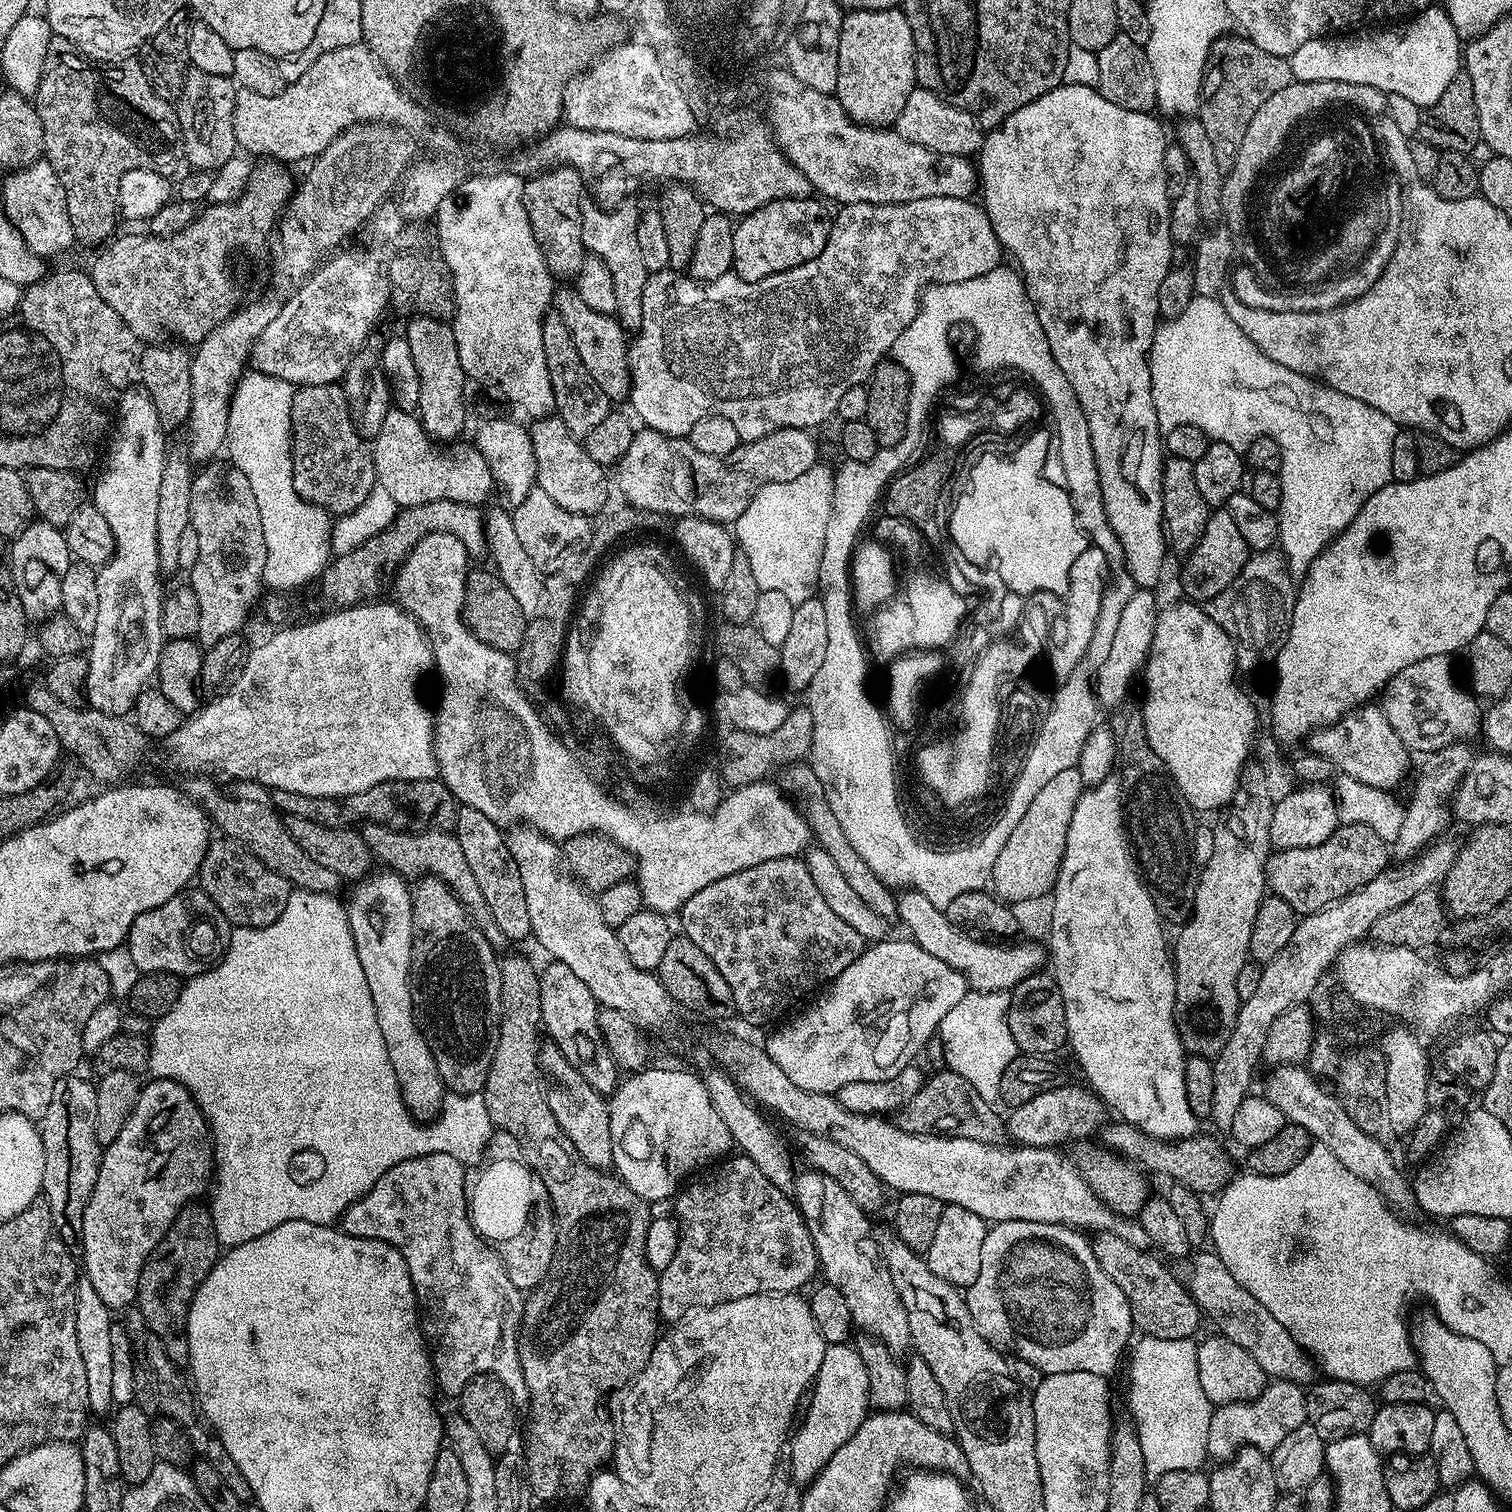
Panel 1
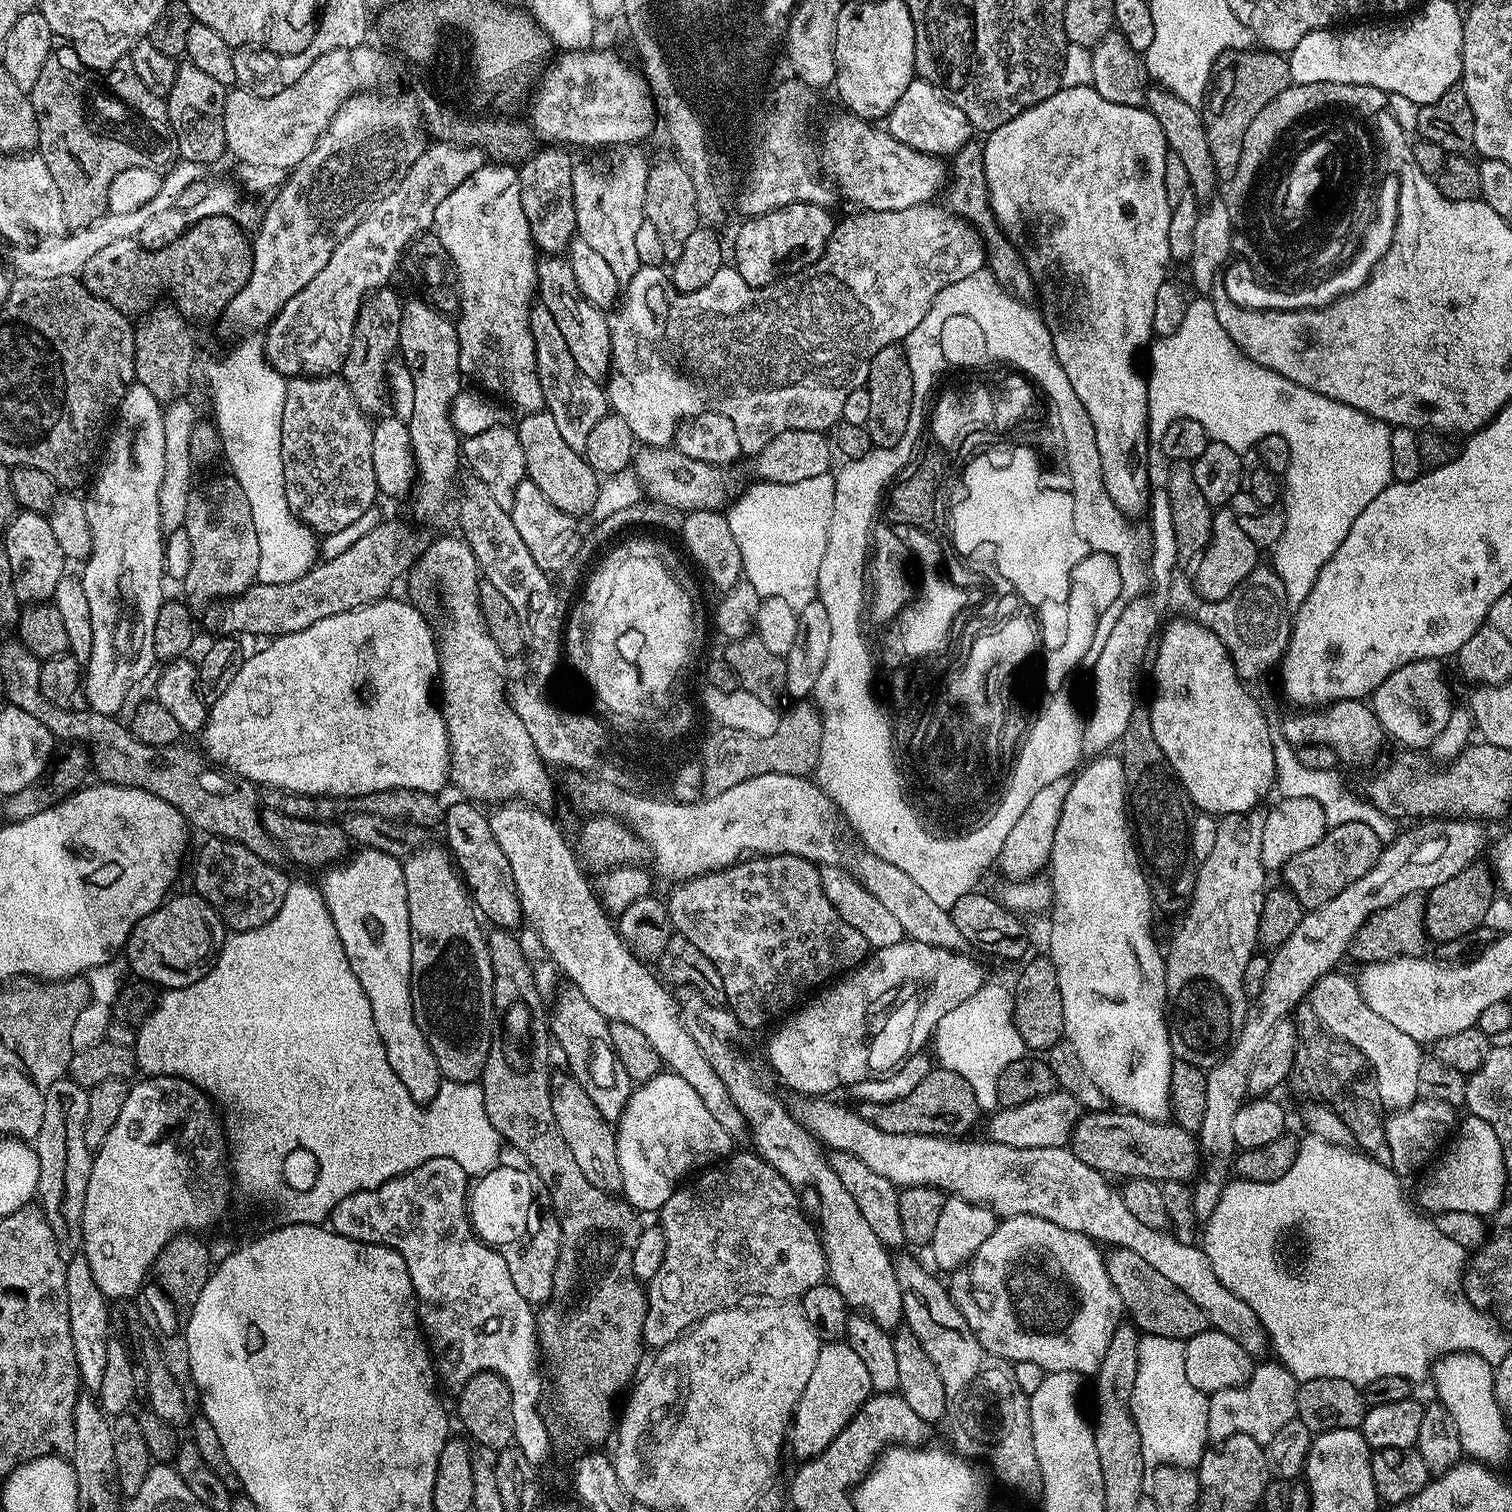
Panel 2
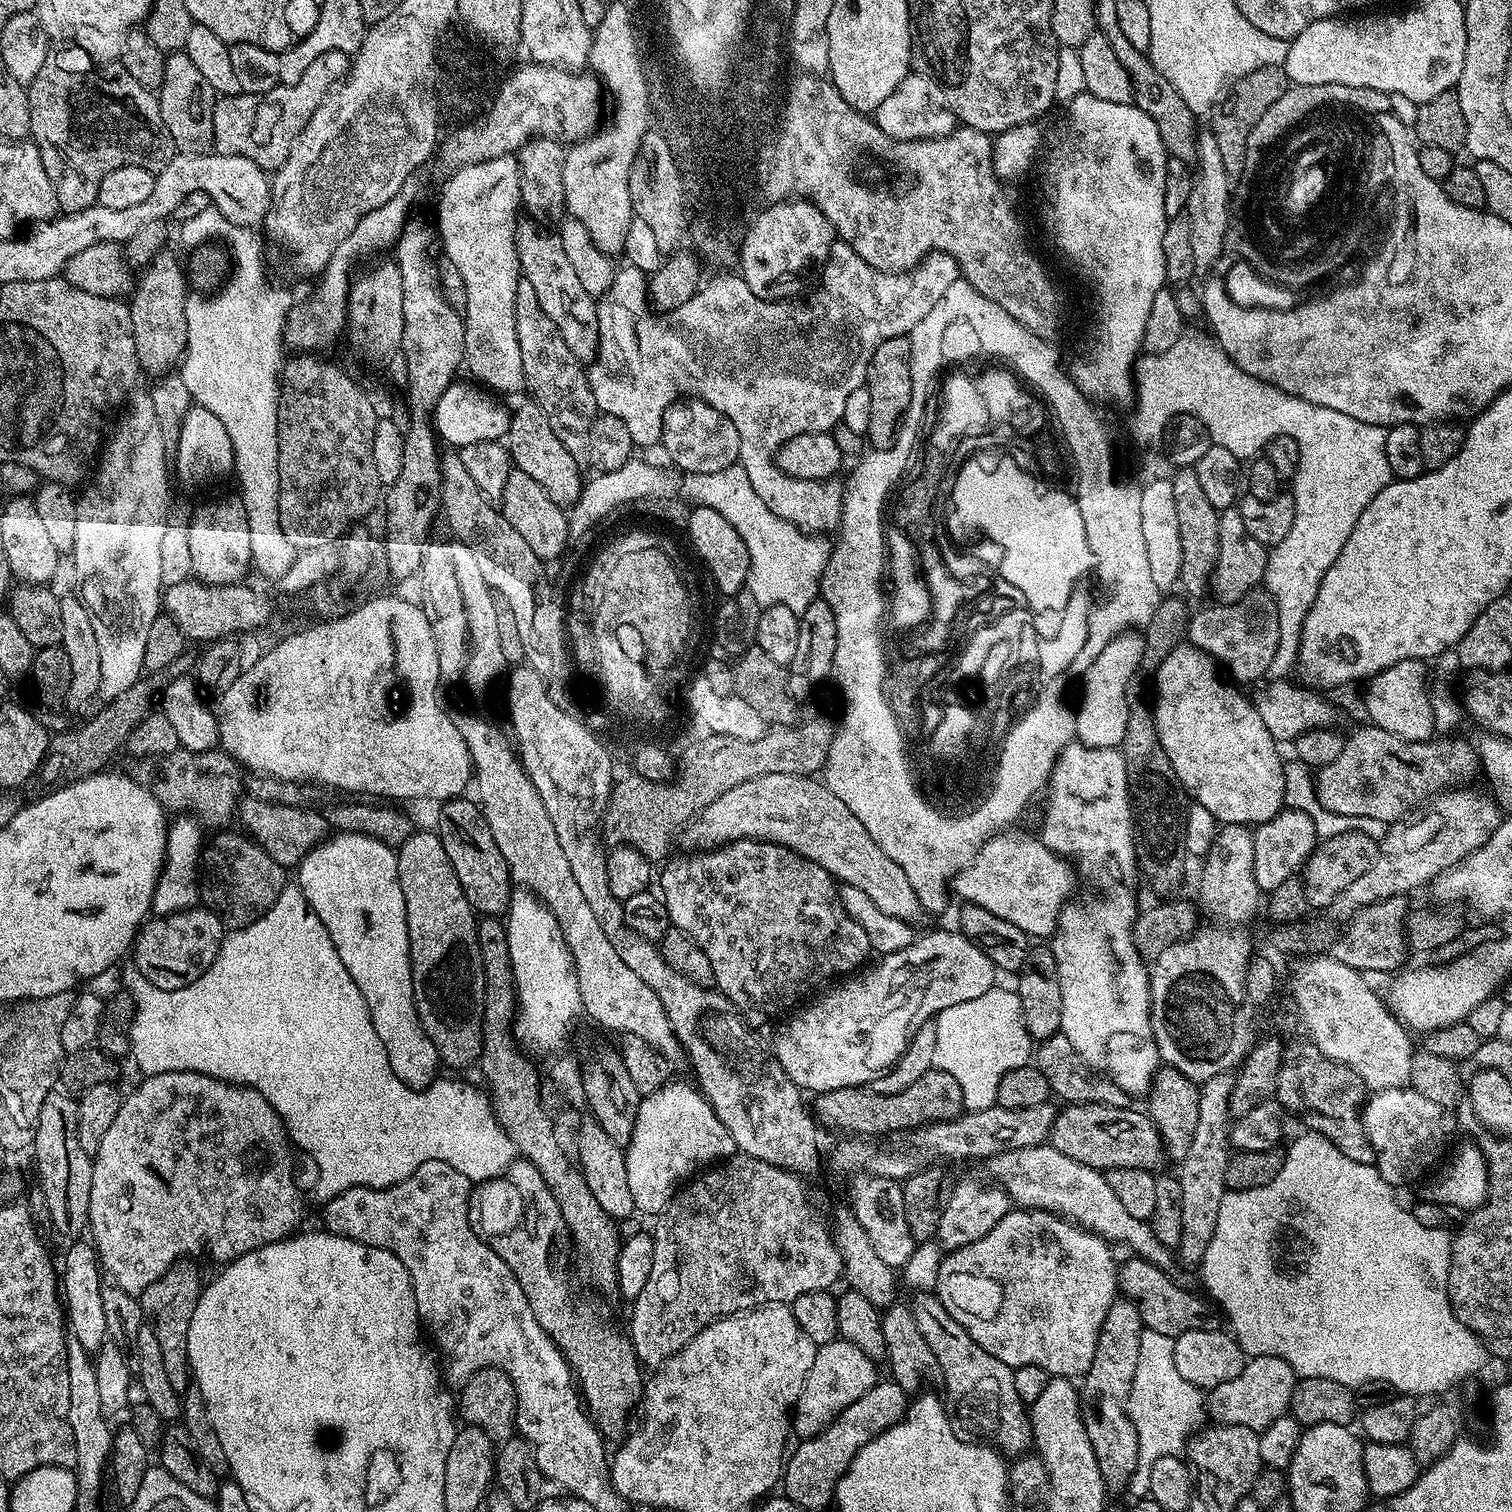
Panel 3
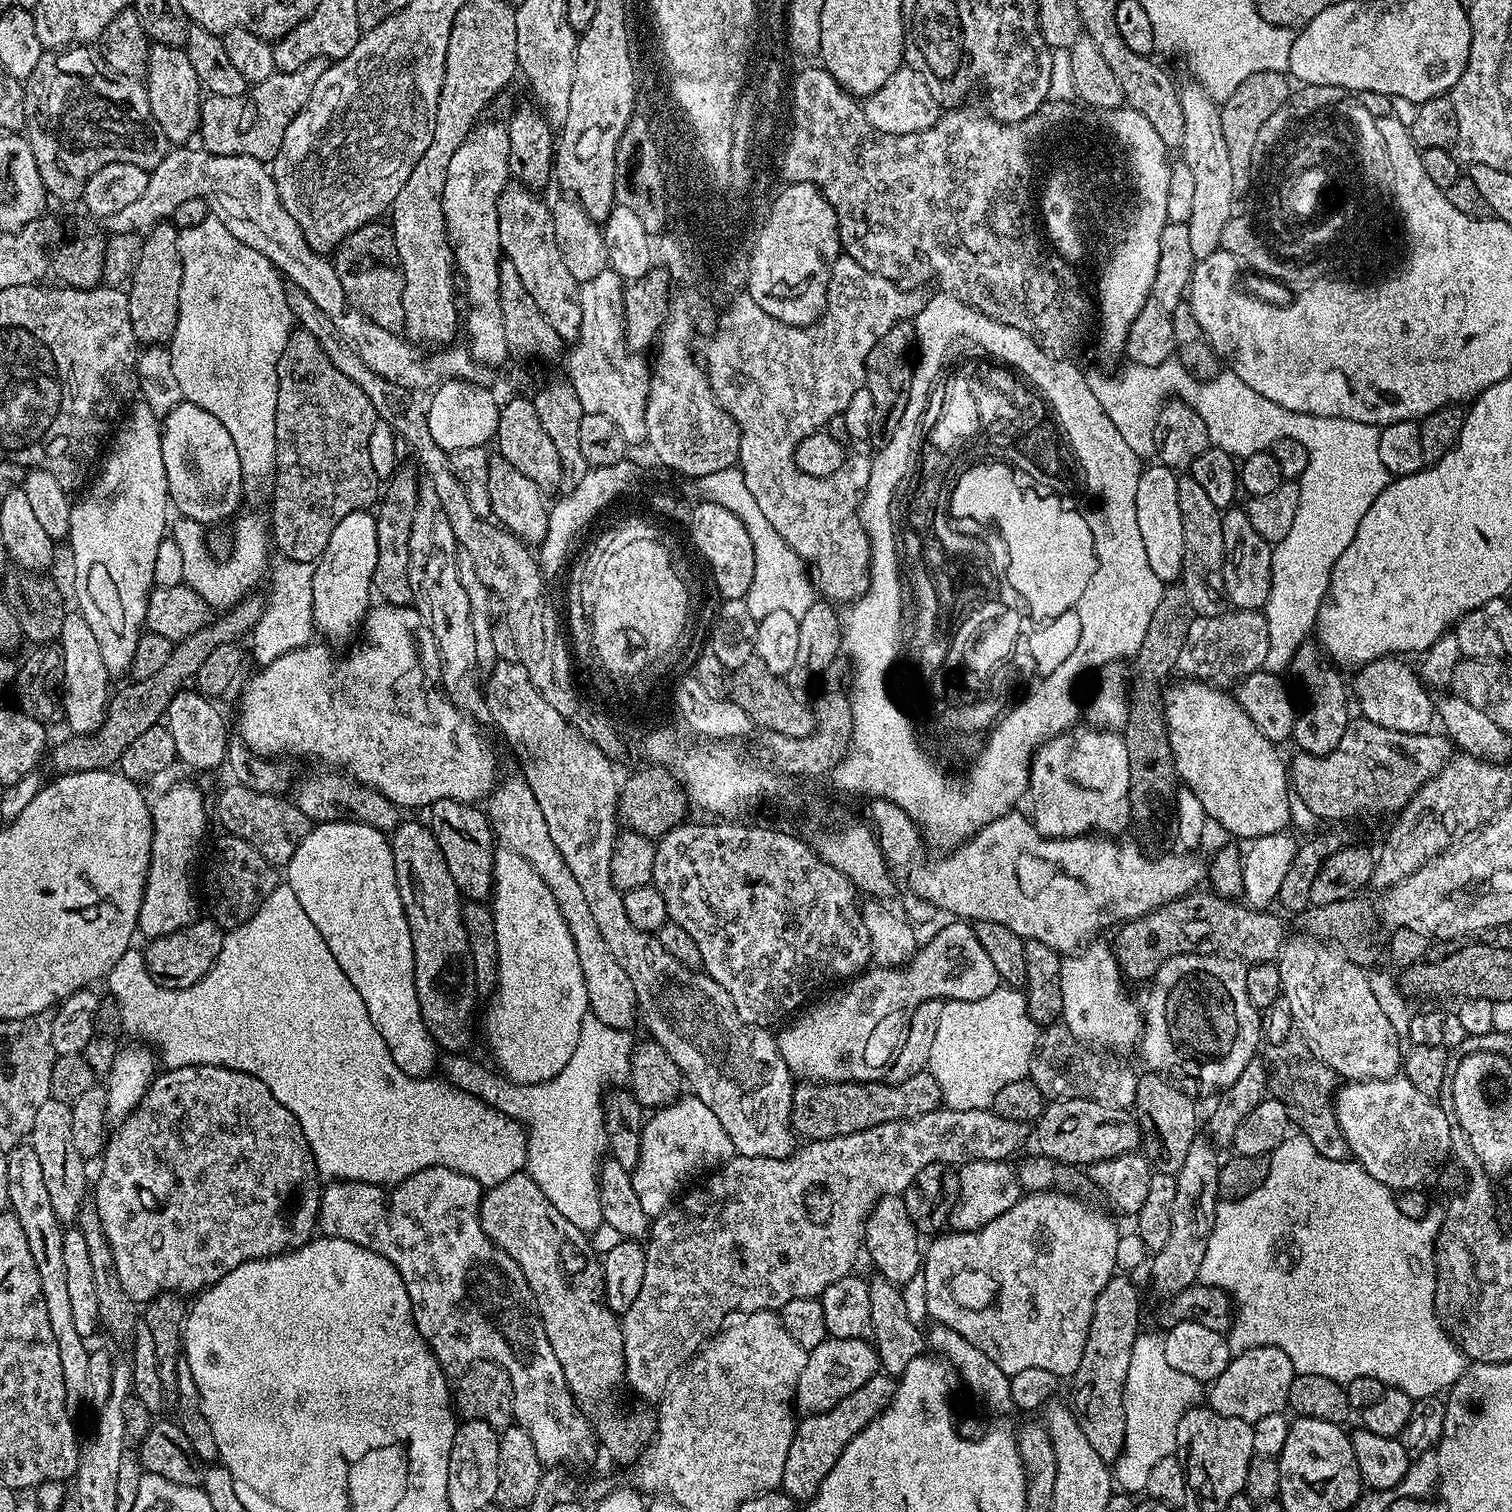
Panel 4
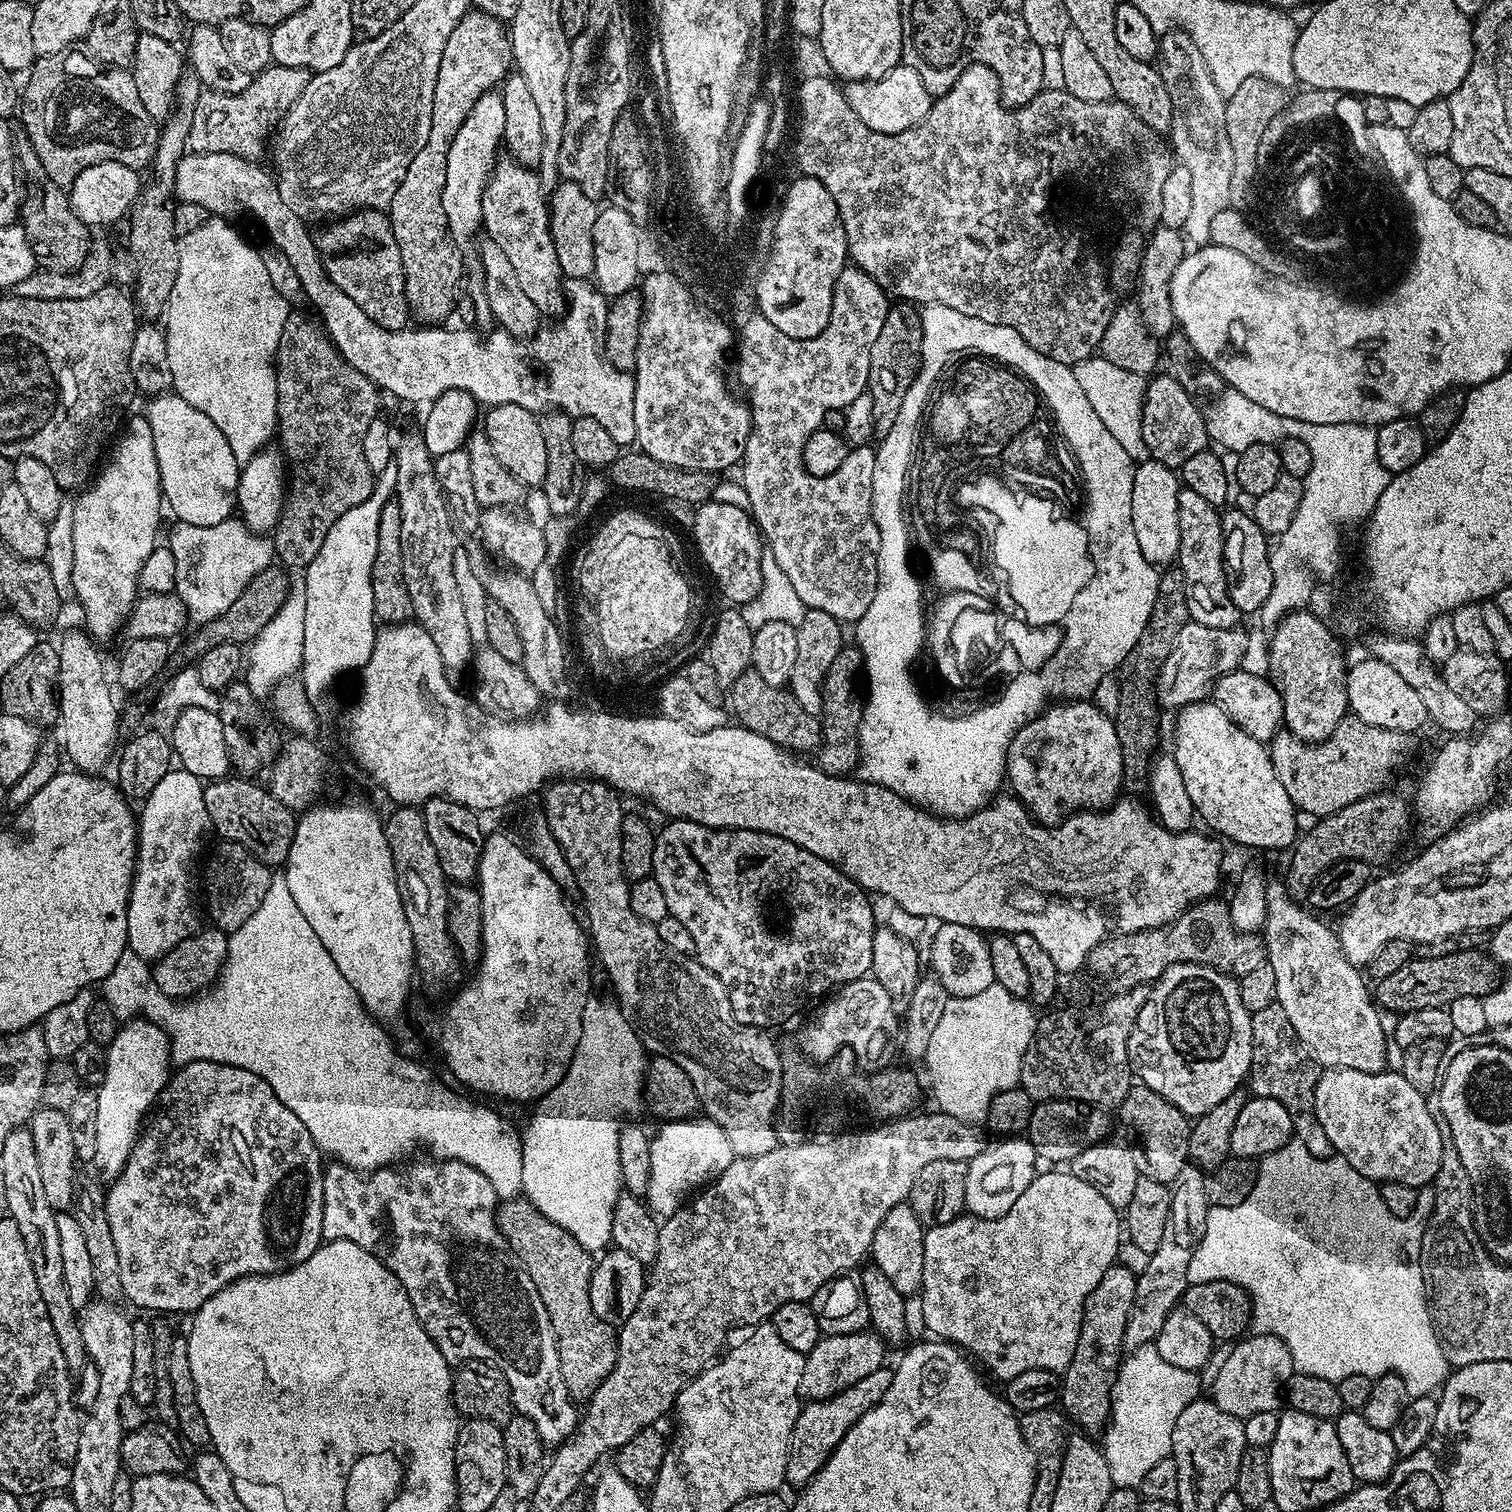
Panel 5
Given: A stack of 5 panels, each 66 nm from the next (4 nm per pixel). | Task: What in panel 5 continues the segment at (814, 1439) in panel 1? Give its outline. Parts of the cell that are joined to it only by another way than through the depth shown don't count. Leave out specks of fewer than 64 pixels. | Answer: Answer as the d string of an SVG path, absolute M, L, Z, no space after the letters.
M865 1330L858 1333L825 1335L804 1357L800 1394L805 1401L825 1400L846 1386L854 1386L858 1378L866 1378L874 1370L885 1367L884 1349L886 1344L874 1331Z

